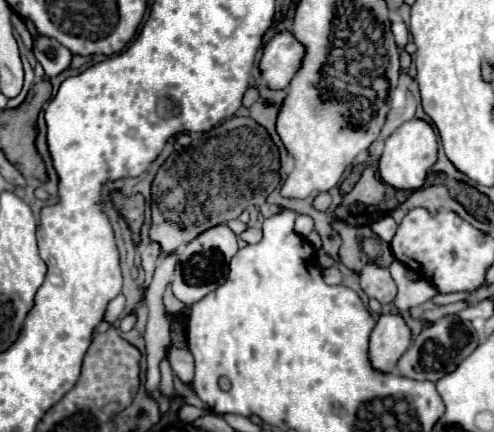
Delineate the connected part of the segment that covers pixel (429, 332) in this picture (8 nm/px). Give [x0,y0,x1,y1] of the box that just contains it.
[398,315,478,383]

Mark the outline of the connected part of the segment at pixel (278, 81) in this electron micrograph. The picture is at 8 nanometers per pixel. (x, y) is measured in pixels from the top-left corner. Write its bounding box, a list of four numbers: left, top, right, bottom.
[260,31,304,89]

